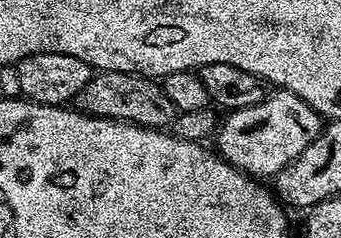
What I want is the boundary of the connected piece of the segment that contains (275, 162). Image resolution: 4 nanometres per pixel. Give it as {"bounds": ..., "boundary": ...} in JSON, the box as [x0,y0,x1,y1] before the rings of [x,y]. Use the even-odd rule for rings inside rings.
{"bounds":[215,91,323,178],"boundary":[[[274,91],[255,106],[235,108],[220,121],[215,137],[216,151],[231,166],[254,178],[273,178],[302,154],[323,129],[323,117],[294,92]]]}

